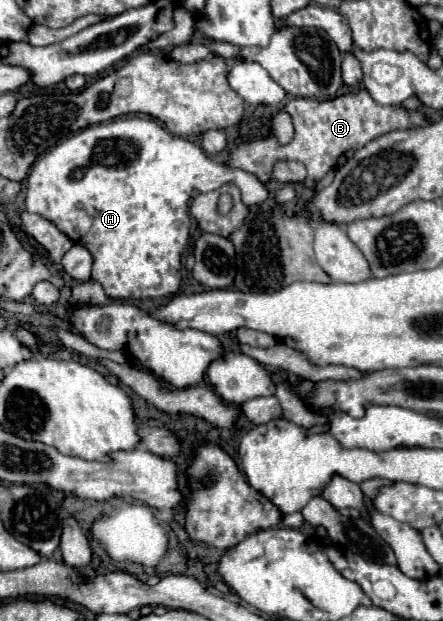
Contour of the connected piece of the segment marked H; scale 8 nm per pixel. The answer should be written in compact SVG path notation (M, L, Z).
M120 117L120 119L114 119L114 121L108 121L108 123L98 123L98 125L90 125L78 133L74 133L70 139L66 139L64 143L60 143L58 147L54 147L50 153L46 153L40 161L36 161L28 173L28 181L26 181L26 211L30 213L36 213L36 215L42 215L44 219L48 219L50 223L54 223L62 233L66 233L72 241L80 241L80 245L84 245L92 259L94 259L94 265L92 265L92 279L102 283L106 295L110 299L148 299L148 297L170 297L170 295L176 295L176 291L180 289L180 281L182 281L182 251L186 249L188 245L188 237L190 237L190 215L188 215L188 201L190 201L190 195L192 191L214 191L214 189L220 189L222 185L226 183L236 183L236 187L240 189L242 193L242 201L246 205L260 205L262 201L266 201L268 197L268 191L264 189L264 185L258 181L256 175L248 173L248 171L242 171L242 169L236 169L236 167L230 167L230 165L222 165L222 163L216 163L212 161L198 145L194 145L192 141L184 139L184 137L178 137L178 135L172 135L170 131L166 131L158 121L154 119L148 119L148 117Z

